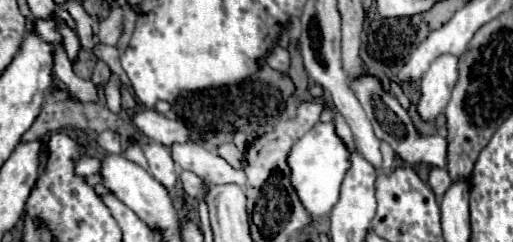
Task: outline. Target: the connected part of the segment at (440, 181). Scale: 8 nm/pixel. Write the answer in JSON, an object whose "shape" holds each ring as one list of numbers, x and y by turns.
{"shape":[[432,167,430,169,430,175,428,175,428,187,438,195,442,197,446,193,446,189,450,187,452,179,448,177,448,171,446,169,440,169,440,167]]}

